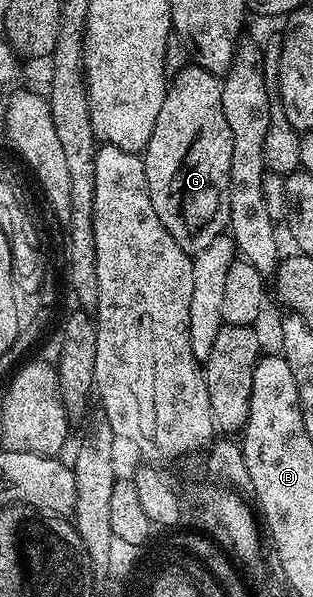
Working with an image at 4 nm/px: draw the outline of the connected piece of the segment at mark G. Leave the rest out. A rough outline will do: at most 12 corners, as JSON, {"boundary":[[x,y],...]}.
{"boundary":[[221,78],[167,82],[142,154],[148,198],[189,255],[229,228]]}

